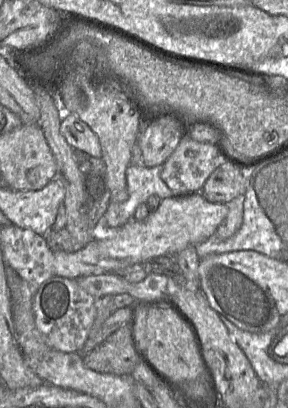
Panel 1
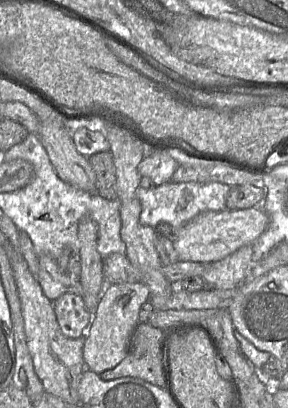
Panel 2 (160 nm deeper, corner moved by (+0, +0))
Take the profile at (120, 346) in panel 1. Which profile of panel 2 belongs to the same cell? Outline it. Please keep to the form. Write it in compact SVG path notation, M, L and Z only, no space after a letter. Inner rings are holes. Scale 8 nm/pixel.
M139 323L131 335L125 358L99 377L106 381L123 377L140 378L169 392L171 372L165 364L166 337L164 330L148 323Z

